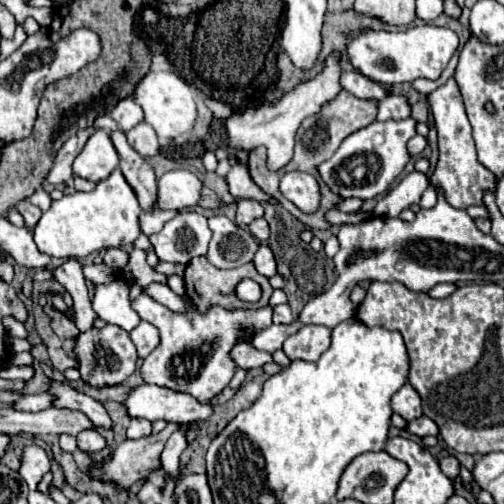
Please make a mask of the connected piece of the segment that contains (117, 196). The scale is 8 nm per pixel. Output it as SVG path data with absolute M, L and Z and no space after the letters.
M117 167L107 179L97 183L95 191L73 193L53 201L33 227L33 241L37 243L39 251L49 257L87 257L109 247L131 245L139 237L139 215L139 201Z

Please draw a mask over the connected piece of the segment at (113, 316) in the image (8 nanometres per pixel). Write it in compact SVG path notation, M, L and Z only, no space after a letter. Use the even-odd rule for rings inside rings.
M115 277L111 283L105 285L95 283L93 311L99 315L99 319L119 325L125 331L135 329L141 321L137 311L131 309L129 283L123 277Z

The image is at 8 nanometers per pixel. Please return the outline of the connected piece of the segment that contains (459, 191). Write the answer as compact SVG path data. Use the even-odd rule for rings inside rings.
M451 77L445 85L441 85L437 91L429 95L431 113L437 123L437 135L439 135L439 163L431 175L431 185L435 189L445 191L445 199L459 209L467 209L469 205L481 205L483 203L483 191L491 189L495 191L495 175L487 171L479 161L475 153L475 143L471 135L471 125L465 113L465 105L461 99L459 85L455 77Z

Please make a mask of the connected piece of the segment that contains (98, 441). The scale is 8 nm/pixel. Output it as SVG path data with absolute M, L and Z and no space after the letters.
M87 429L77 435L77 445L79 445L79 449L83 449L87 453L95 453L105 447L105 439L95 429Z

